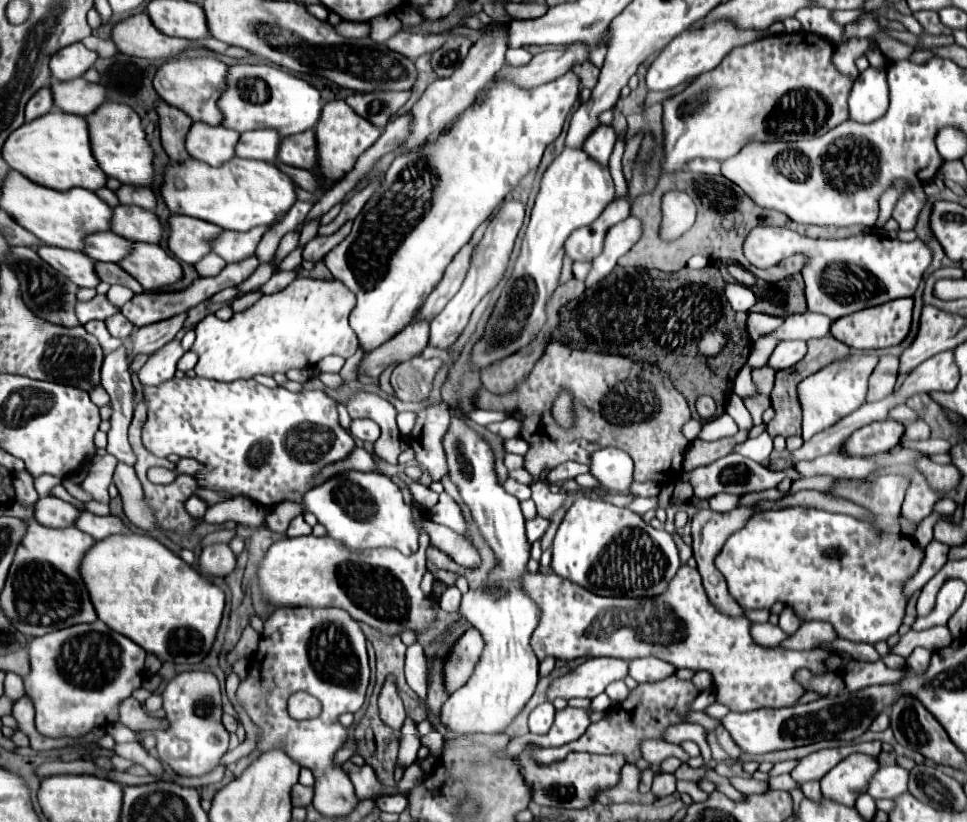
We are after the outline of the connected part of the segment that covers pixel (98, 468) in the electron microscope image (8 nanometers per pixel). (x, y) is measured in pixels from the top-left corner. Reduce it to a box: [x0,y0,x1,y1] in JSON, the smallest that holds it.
[81,449,117,503]

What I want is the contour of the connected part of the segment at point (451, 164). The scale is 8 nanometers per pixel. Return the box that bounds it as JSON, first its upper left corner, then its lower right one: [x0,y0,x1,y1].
[325,71,579,351]

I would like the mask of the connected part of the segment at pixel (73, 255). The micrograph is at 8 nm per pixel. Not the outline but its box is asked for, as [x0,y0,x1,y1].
[39,247,99,287]

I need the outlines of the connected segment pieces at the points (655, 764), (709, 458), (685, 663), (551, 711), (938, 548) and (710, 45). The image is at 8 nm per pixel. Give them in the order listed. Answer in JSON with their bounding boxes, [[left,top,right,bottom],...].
[[641,739,691,773],[683,430,749,473],[525,565,829,711],[529,703,555,735],[903,539,949,599],[645,23,783,91]]

